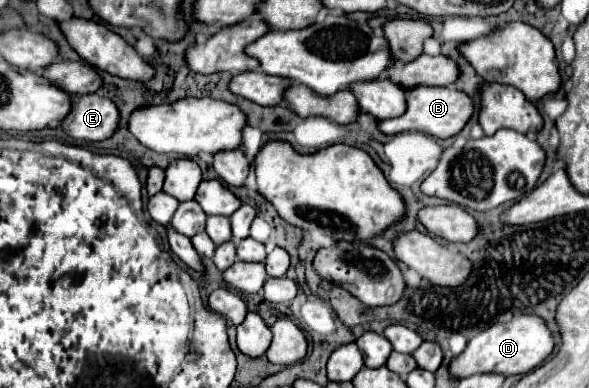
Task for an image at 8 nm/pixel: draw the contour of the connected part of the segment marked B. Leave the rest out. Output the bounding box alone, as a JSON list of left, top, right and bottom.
[379,86,475,138]

